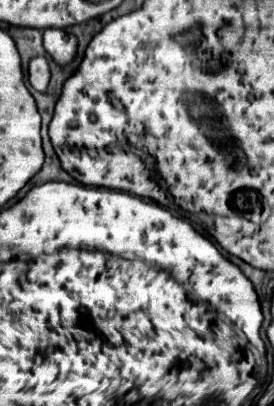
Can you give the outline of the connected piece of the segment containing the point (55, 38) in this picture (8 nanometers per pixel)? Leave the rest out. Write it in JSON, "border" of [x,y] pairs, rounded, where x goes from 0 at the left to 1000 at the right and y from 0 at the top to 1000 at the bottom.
{"border":[[[161,71],[161,121],[204,150],[204,160],[241,165],[277,140],[277,91],[226,71]]]}

